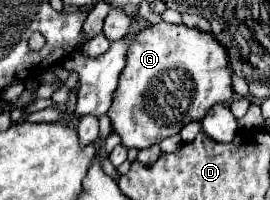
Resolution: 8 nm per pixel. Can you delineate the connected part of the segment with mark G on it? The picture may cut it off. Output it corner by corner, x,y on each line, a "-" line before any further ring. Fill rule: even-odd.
160,22
132,38
108,118
126,148
144,150
178,134
188,122
202,120
214,104
228,102
232,94
232,68
224,46
208,32

